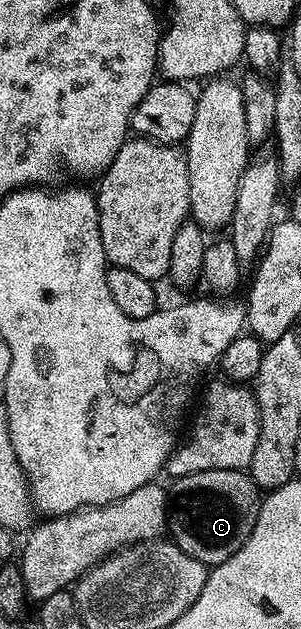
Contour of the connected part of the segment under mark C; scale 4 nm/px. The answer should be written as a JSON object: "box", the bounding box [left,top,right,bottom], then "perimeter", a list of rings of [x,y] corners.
{"box":[167,470,261,566],"perimeter":[[[202,470],[198,474],[182,476],[171,481],[168,493],[168,522],[167,535],[173,544],[178,545],[190,558],[198,558],[206,566],[215,566],[226,562],[250,538],[254,530],[254,522],[258,522],[261,489],[256,487],[251,475],[244,470]]]}

